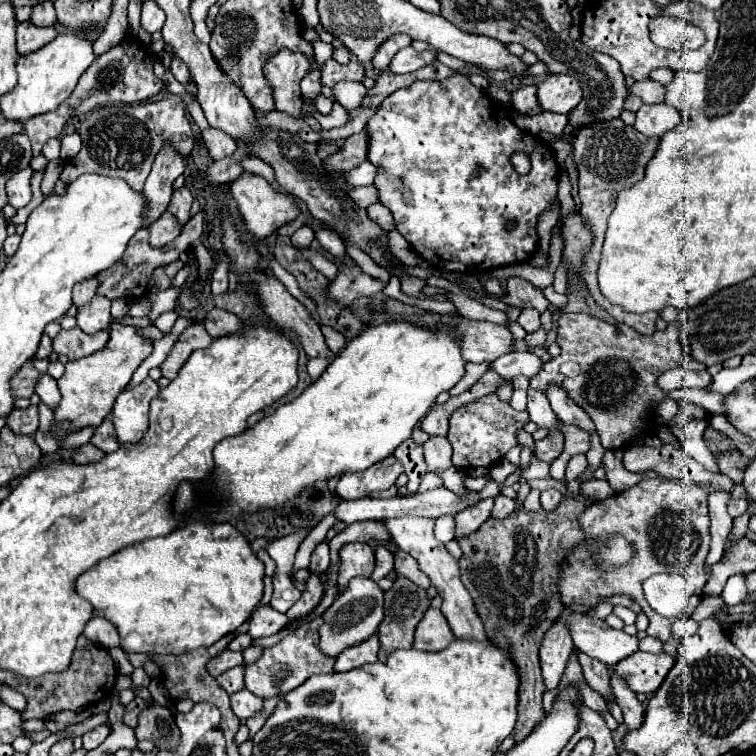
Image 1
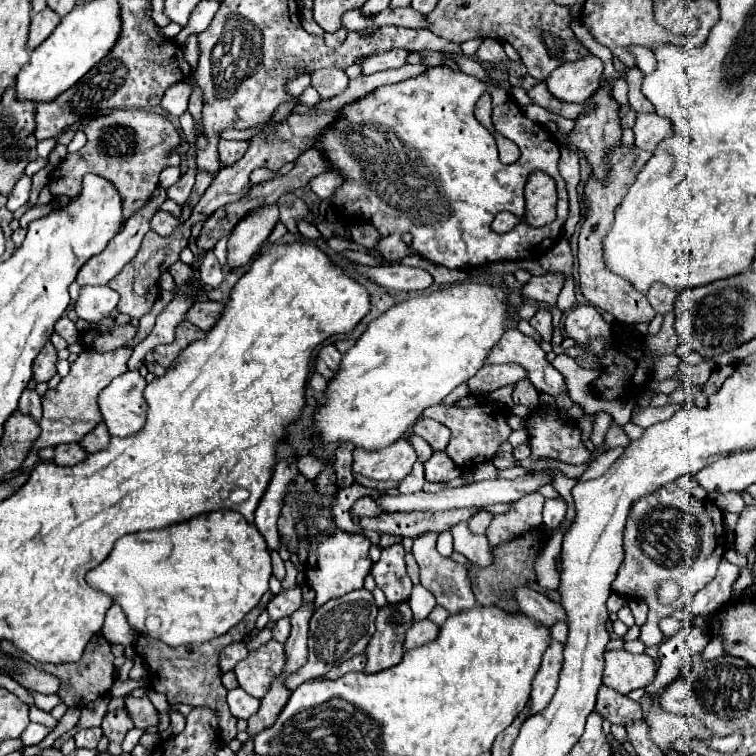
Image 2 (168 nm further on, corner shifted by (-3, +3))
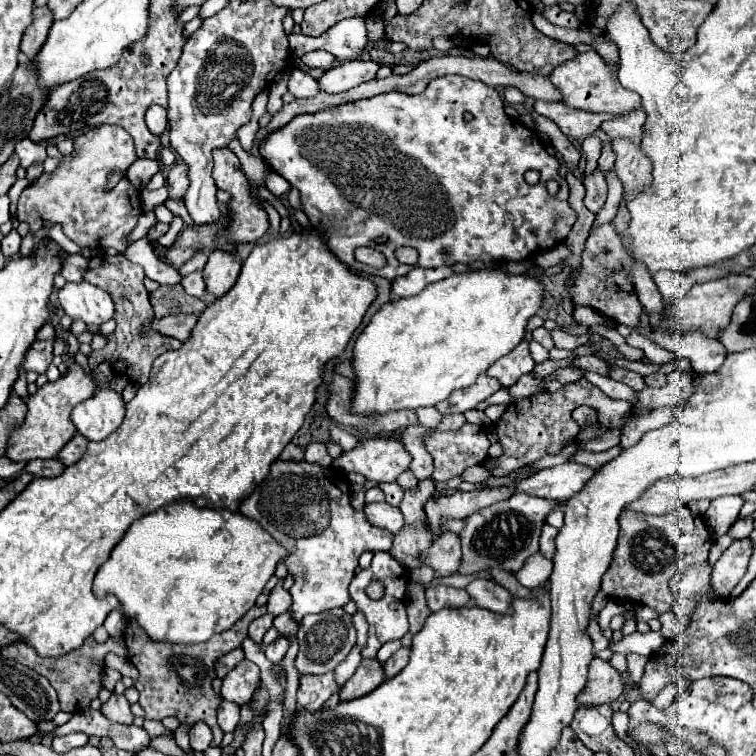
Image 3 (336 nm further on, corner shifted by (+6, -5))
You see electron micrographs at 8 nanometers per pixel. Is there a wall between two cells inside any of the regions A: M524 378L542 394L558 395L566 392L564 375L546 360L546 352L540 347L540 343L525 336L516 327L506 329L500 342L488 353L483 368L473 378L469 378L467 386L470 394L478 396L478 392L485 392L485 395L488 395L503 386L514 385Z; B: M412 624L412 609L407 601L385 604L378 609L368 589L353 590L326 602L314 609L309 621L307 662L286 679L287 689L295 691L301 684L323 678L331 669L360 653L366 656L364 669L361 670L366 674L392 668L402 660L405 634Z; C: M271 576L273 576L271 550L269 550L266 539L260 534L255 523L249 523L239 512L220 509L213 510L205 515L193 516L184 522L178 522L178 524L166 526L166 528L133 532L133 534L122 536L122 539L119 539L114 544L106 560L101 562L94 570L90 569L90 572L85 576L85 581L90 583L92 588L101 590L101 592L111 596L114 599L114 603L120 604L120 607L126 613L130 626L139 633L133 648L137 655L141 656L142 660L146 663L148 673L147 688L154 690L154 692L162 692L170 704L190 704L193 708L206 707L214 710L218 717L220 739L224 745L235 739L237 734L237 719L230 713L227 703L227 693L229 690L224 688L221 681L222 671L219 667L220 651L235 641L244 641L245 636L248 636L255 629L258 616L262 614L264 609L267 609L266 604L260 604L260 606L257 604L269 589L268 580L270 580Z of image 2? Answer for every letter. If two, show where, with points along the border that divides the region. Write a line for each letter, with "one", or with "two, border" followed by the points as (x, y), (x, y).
A: two, border (485, 363), (512, 362), (521, 365), (525, 369), (527, 377)
B: two, border (379, 609), (374, 621), (374, 631), (363, 650), (364, 652)
C: two, border (256, 604), (239, 622), (224, 633), (199, 643), (170, 646), (148, 633), (139, 633)

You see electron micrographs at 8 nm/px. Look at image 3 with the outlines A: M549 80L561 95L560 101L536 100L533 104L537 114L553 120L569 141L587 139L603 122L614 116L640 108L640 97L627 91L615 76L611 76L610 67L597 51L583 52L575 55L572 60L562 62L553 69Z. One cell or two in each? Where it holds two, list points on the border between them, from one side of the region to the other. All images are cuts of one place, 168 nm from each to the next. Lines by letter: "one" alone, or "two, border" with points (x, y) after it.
A: two, border (560, 101), (577, 109), (607, 112), (614, 115)

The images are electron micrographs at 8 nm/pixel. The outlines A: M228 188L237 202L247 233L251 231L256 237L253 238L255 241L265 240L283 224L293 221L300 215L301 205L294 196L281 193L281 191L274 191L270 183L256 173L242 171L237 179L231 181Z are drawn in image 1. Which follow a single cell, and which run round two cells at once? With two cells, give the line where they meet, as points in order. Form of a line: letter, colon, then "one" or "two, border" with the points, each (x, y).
A: one

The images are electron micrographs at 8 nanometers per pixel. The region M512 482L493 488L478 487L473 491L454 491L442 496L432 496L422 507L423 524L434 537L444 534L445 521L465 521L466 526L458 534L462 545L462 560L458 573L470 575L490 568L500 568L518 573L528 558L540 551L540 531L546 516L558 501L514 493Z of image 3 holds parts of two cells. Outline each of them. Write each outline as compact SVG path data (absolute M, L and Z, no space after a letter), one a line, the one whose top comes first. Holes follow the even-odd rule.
M515 483L493 488L478 487L473 491L454 491L442 496L432 496L422 507L423 524L434 537L444 534L445 521L464 521L492 504L510 498Z
M511 492L510 498L492 504L465 521L466 526L458 534L462 545L462 560L458 573L470 575L490 568L500 568L507 572L518 573L528 558L540 551L540 531L546 523L546 516L558 501Z

